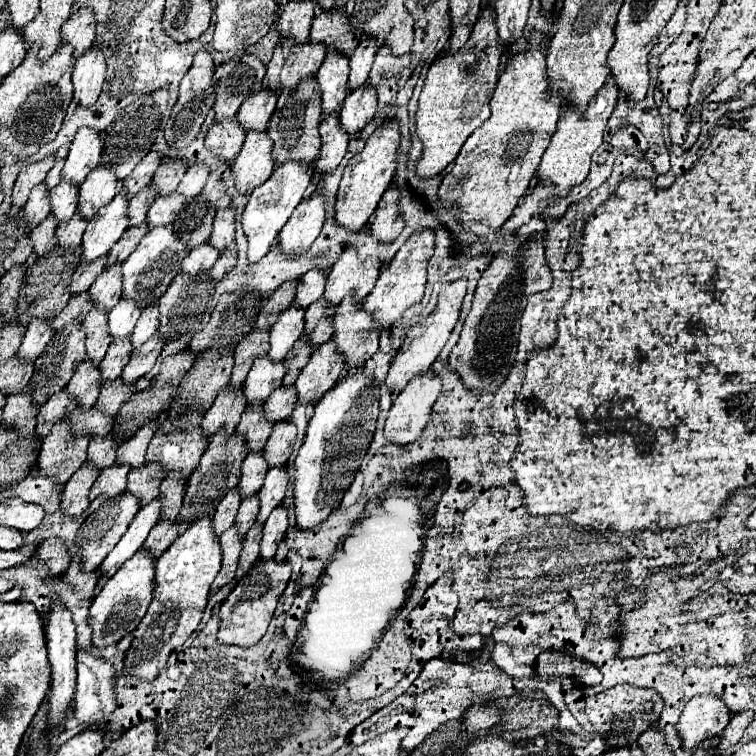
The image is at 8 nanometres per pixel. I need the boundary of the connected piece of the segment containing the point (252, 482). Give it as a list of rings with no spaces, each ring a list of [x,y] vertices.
[[[263,449],[249,453],[247,459],[243,461],[243,475],[239,479],[239,489],[241,489],[241,497],[251,497],[259,491],[259,487],[263,485],[263,479],[269,471],[269,463],[263,457]]]

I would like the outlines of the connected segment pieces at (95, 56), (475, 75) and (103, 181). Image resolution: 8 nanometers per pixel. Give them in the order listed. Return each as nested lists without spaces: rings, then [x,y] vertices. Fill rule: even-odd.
[[[99,45],[89,47],[75,63],[73,71],[73,87],[75,87],[75,101],[83,107],[91,107],[105,83],[105,53]]]
[[[483,7],[467,43],[447,55],[443,51],[429,67],[417,111],[417,137],[423,141],[423,157],[417,165],[421,179],[429,179],[447,169],[455,161],[467,137],[481,127],[489,115],[489,101],[499,81],[499,63],[503,47],[499,47],[499,33],[495,31],[495,11]]]
[[[99,165],[81,183],[77,211],[85,219],[91,219],[103,205],[111,201],[111,197],[117,195],[117,191],[119,191],[119,179],[115,177],[113,169],[107,165]]]

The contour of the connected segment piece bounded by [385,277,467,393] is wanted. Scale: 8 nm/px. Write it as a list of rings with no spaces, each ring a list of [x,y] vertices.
[[[459,277],[457,281],[453,283],[447,283],[441,287],[439,291],[439,301],[437,301],[437,307],[423,319],[419,319],[415,325],[409,327],[407,331],[407,337],[403,341],[403,345],[399,347],[395,359],[393,359],[393,365],[389,369],[389,375],[387,375],[387,387],[393,391],[393,393],[399,393],[403,391],[403,387],[415,377],[415,375],[421,375],[423,371],[427,371],[433,361],[437,359],[437,355],[441,353],[443,345],[447,343],[455,323],[459,321],[459,311],[461,311],[461,303],[463,303],[463,297],[467,293],[467,277]]]

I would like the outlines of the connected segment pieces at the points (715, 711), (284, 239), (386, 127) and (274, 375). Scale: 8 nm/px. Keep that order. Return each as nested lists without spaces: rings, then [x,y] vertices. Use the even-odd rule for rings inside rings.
[[[703,693],[685,705],[685,711],[677,723],[677,731],[685,747],[697,747],[705,739],[719,735],[731,717],[733,713],[719,695]]]
[[[313,191],[309,197],[305,197],[287,225],[279,233],[279,243],[283,251],[287,253],[303,253],[311,247],[311,243],[319,237],[321,227],[325,223],[325,193]]]
[[[389,119],[383,125],[379,125],[375,129],[375,133],[367,139],[363,151],[359,151],[345,167],[343,171],[343,179],[339,185],[339,195],[337,195],[337,223],[351,227],[353,231],[357,231],[359,227],[363,227],[369,217],[373,215],[377,203],[381,201],[381,195],[387,191],[393,173],[395,173],[395,165],[397,165],[397,151],[401,145],[401,129],[399,129],[399,121]]]
[[[265,353],[257,357],[247,379],[245,379],[245,399],[247,403],[263,403],[283,381],[285,361],[273,363],[273,359]]]

